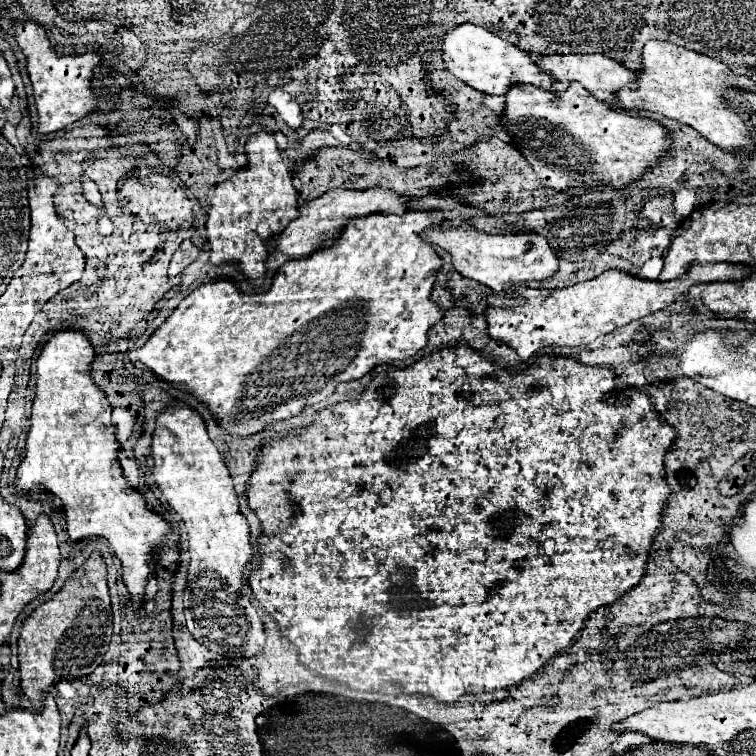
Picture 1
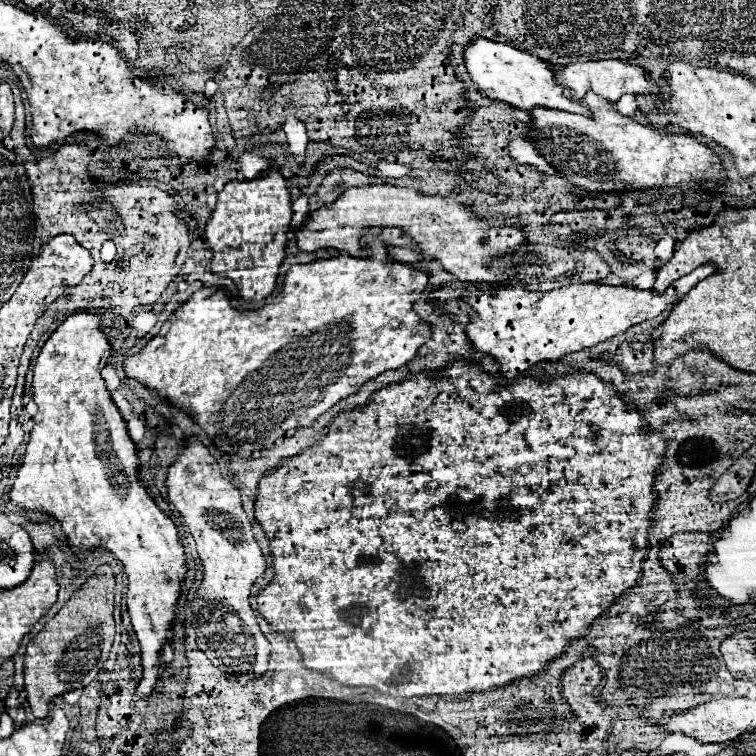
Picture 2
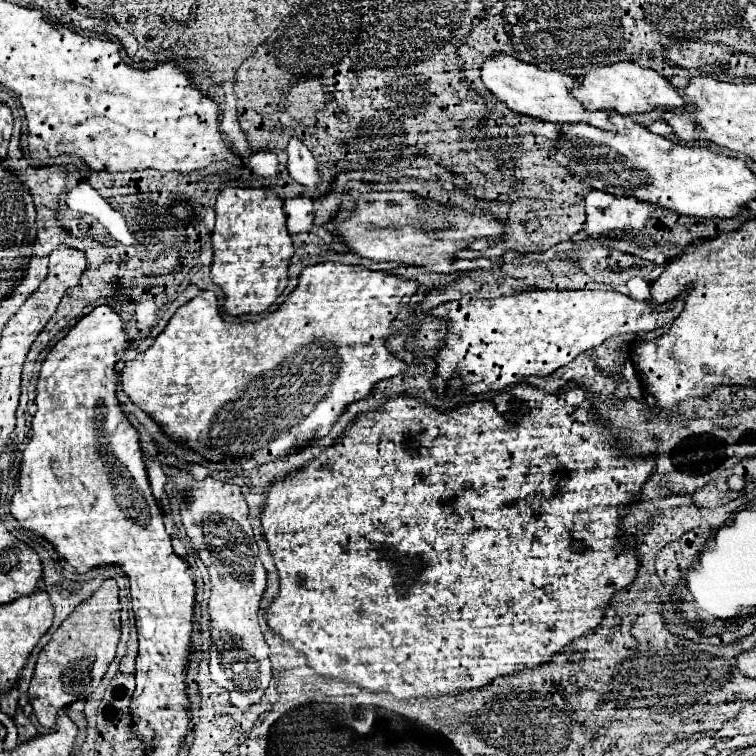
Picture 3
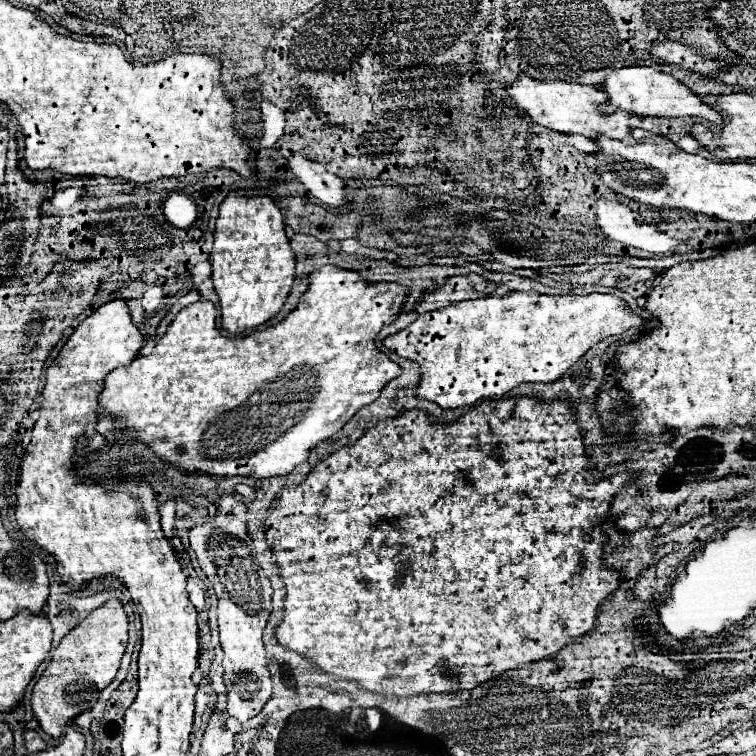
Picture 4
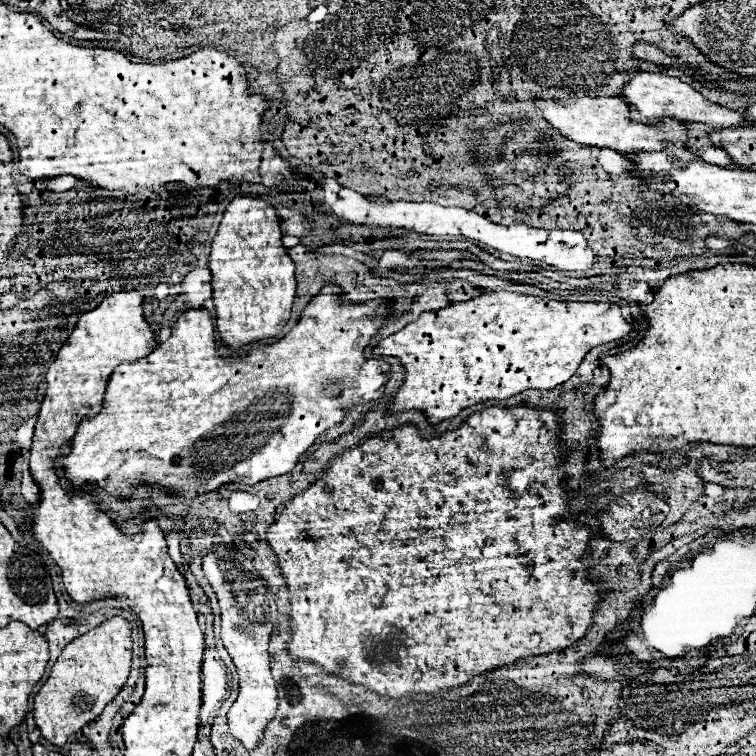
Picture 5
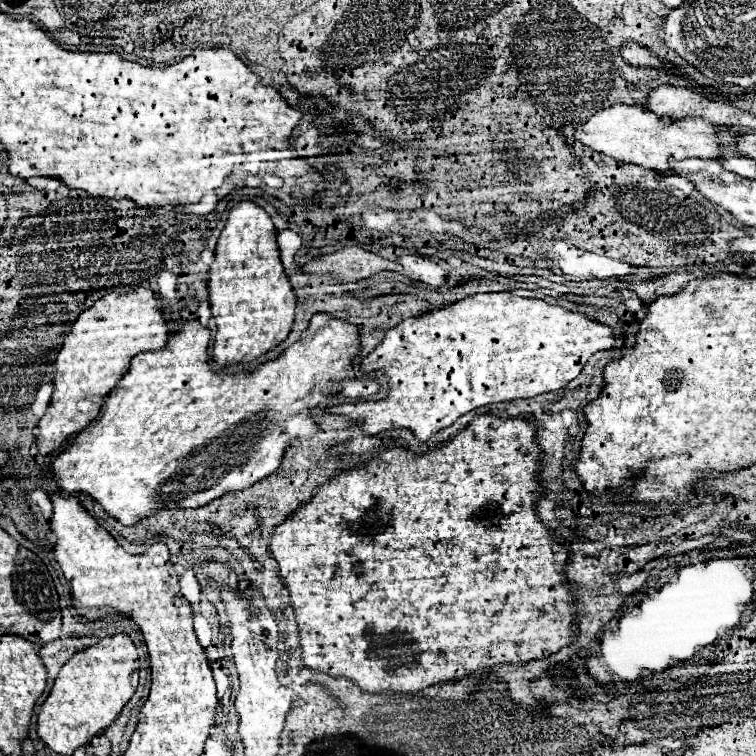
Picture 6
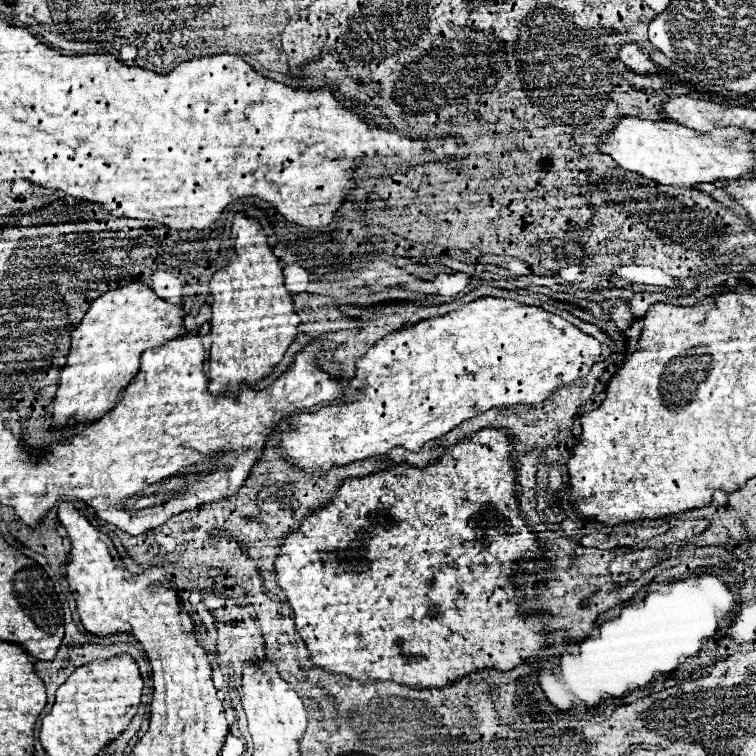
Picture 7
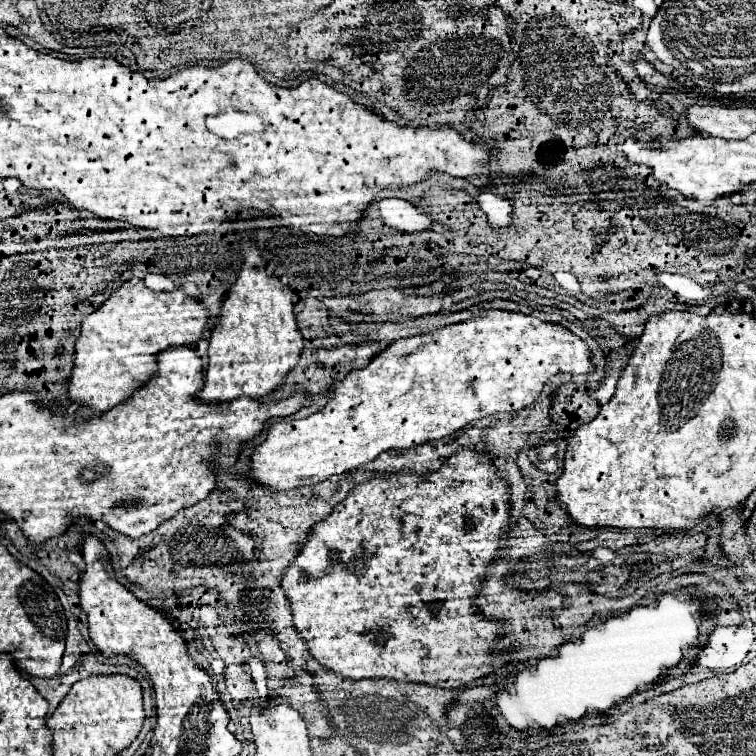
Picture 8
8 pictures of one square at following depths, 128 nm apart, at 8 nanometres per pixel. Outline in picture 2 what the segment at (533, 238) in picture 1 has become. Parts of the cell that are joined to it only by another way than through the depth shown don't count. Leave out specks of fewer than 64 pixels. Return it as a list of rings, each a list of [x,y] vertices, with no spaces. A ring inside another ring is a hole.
[[[362,186],[348,188],[340,200],[314,212],[306,224],[296,232],[298,248],[304,252],[316,252],[320,248],[336,248],[350,256],[366,258],[370,252],[360,246],[360,238],[366,228],[400,228],[414,240],[414,248],[390,248],[388,258],[400,264],[416,264],[422,260],[438,260],[442,268],[454,274],[462,282],[502,282],[508,272],[494,274],[486,262],[502,254],[516,254],[526,248],[524,232],[520,228],[504,224],[488,224],[482,216],[470,212],[466,204],[452,198],[422,194],[416,188],[398,186]]]

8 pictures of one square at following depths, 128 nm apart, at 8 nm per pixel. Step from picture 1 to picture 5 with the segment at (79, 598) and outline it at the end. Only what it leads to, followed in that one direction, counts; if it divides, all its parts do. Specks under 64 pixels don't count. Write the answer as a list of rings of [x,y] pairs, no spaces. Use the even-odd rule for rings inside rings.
[[[114,616],[78,640],[70,642],[56,664],[50,678],[34,698],[34,722],[42,736],[62,748],[70,736],[78,734],[86,724],[96,720],[104,706],[110,704],[126,684],[132,664],[130,624],[122,616]]]

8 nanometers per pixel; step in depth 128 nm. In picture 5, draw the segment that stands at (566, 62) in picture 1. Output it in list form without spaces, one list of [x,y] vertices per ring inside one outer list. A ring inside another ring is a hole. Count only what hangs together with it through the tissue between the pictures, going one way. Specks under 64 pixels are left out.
[[[638,72],[626,86],[622,92],[624,100],[628,100],[628,104],[632,108],[636,108],[642,116],[648,116],[650,122],[658,124],[666,118],[674,118],[680,122],[702,122],[702,124],[710,124],[716,128],[730,128],[730,126],[738,126],[740,122],[744,122],[744,114],[738,114],[734,110],[728,110],[724,106],[718,106],[710,100],[706,100],[698,90],[694,90],[692,86],[684,84],[678,78],[670,78],[668,74],[652,74],[652,72]]]

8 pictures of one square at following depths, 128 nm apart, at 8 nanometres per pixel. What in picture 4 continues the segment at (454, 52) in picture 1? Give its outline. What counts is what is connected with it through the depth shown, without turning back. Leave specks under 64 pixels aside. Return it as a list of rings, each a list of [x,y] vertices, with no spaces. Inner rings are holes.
[[[520,76],[518,82],[514,82],[508,88],[508,92],[514,98],[514,102],[518,104],[518,108],[526,110],[536,124],[550,128],[552,132],[582,134],[592,140],[598,136],[606,136],[606,138],[616,138],[622,142],[634,142],[634,138],[630,134],[634,124],[628,116],[622,116],[622,114],[608,116],[600,110],[600,106],[608,102],[608,94],[602,92],[602,88],[592,88],[592,86],[584,86],[584,84],[568,84],[568,82],[560,82],[560,80],[538,82],[528,76]]]

